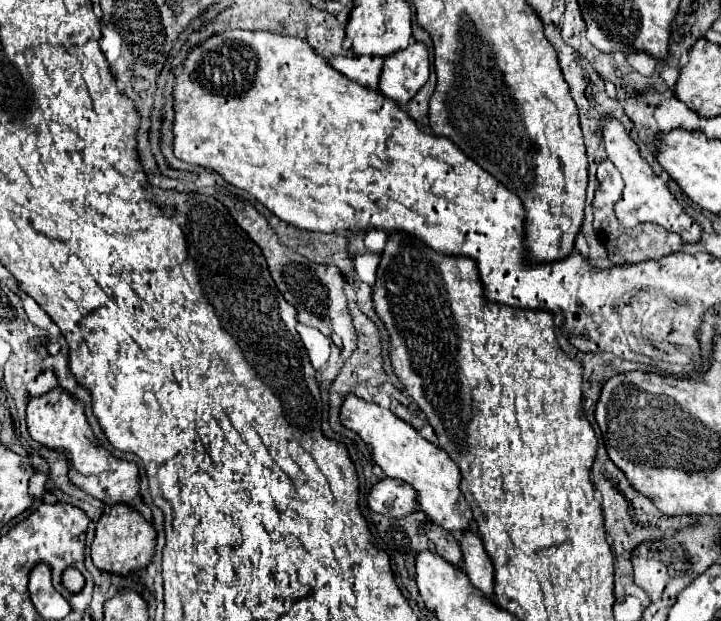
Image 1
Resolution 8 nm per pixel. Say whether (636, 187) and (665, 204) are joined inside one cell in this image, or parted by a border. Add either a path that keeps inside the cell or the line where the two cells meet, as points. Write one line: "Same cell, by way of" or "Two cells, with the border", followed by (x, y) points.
Same cell, by way of (651, 194)

